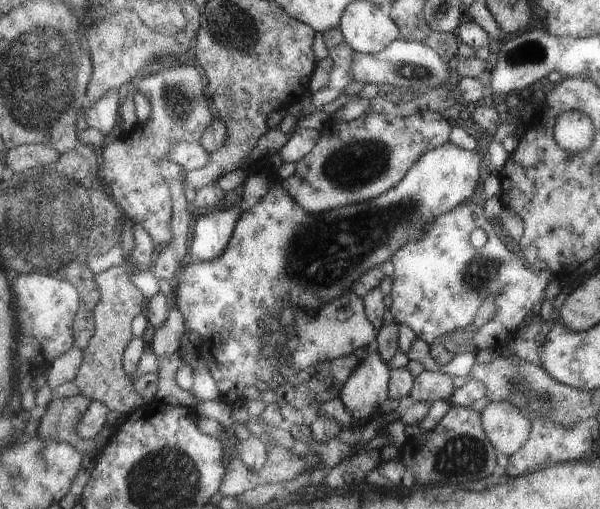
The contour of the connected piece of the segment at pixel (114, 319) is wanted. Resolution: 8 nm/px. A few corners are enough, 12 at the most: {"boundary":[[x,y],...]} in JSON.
{"boundary":[[135,222],[127,259],[97,274],[95,334],[74,380],[123,414],[144,409],[124,359],[149,301],[130,276],[156,257]]}

